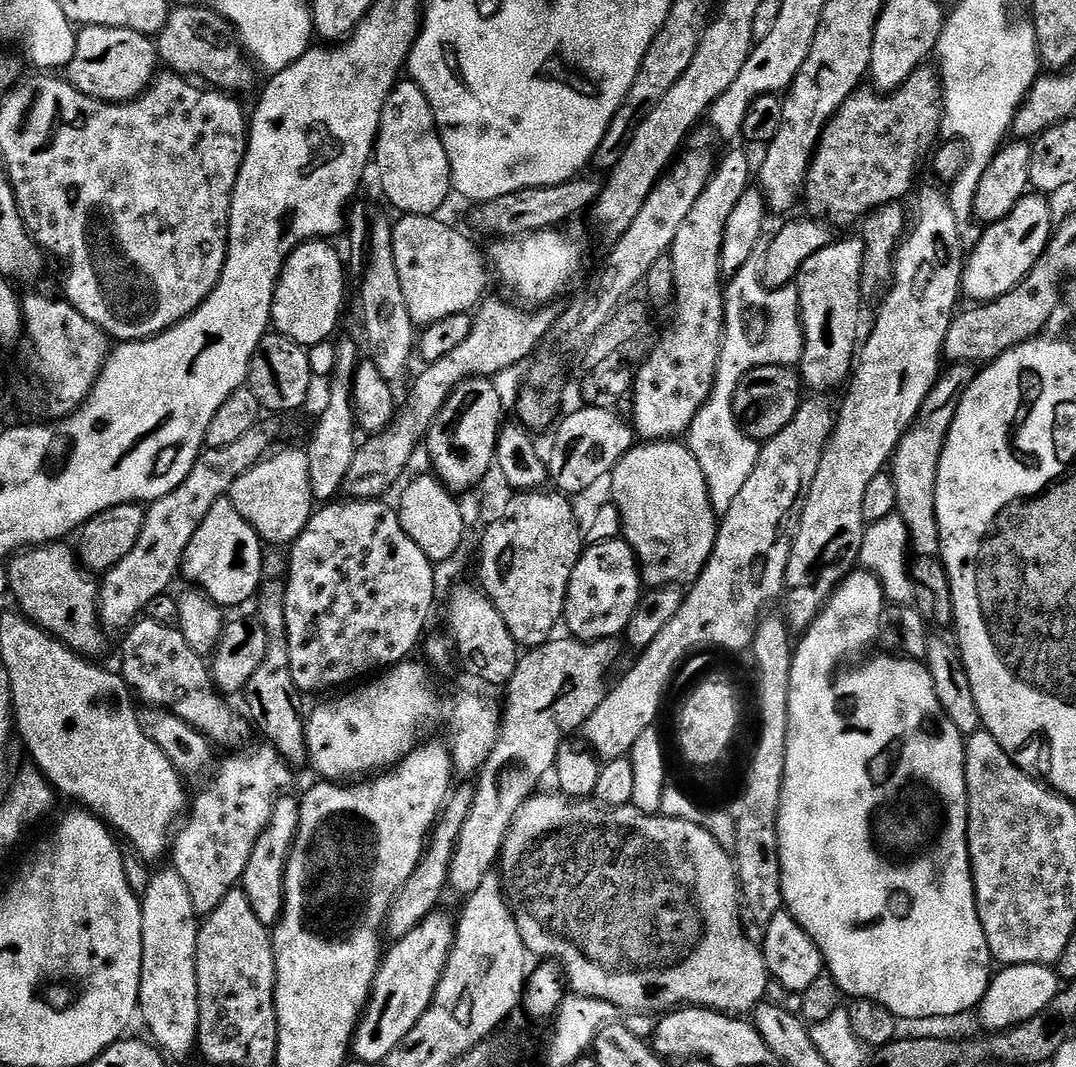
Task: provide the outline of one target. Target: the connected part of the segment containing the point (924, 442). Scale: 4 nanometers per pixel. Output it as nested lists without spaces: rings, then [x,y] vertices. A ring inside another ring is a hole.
[[[940,378],[937,381],[935,388],[925,399],[918,419],[900,439],[900,444],[896,447],[896,454],[890,461],[890,477],[896,485],[898,514],[900,510],[905,529],[920,528],[920,532],[933,531],[932,522],[936,519],[938,462],[942,458],[942,450],[948,437],[948,427],[952,424],[952,416],[956,412],[956,404],[953,401],[958,396],[957,381],[955,379],[953,381],[945,380]]]

